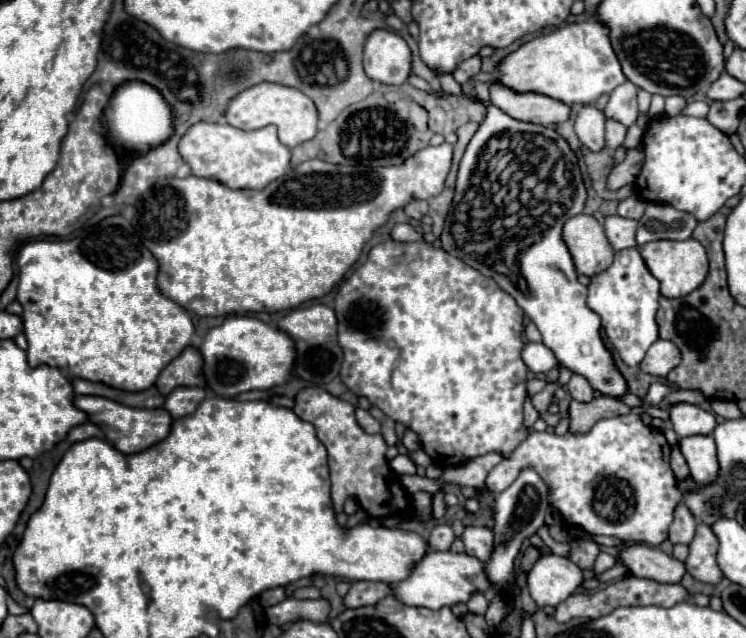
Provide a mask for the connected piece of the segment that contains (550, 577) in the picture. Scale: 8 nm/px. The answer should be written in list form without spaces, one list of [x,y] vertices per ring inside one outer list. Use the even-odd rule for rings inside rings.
[[[546,554],[528,574],[526,586],[534,602],[544,606],[558,606],[570,594],[574,594],[584,580],[584,572],[568,558]]]

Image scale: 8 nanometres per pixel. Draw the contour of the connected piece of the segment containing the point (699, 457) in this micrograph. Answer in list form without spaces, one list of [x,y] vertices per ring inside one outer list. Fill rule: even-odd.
[[[712,434],[686,436],[680,440],[678,446],[682,450],[682,456],[688,462],[692,478],[698,484],[706,484],[714,480],[718,472],[718,460],[716,460],[716,444]]]

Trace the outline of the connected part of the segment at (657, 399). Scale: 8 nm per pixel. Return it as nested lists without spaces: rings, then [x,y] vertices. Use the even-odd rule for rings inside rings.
[[[656,382],[650,386],[650,390],[644,396],[644,404],[662,404],[662,400],[670,394],[670,388],[662,382]]]

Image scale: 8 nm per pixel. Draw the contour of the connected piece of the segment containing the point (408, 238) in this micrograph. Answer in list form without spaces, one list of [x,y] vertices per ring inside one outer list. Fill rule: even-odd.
[[[397,224],[392,230],[391,237],[397,242],[413,242],[423,239],[423,235],[409,224]]]

